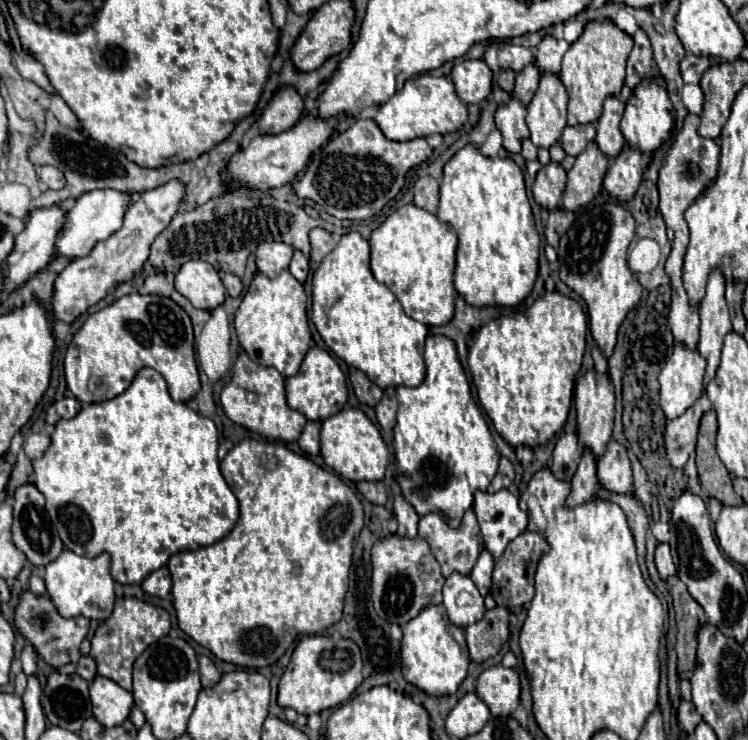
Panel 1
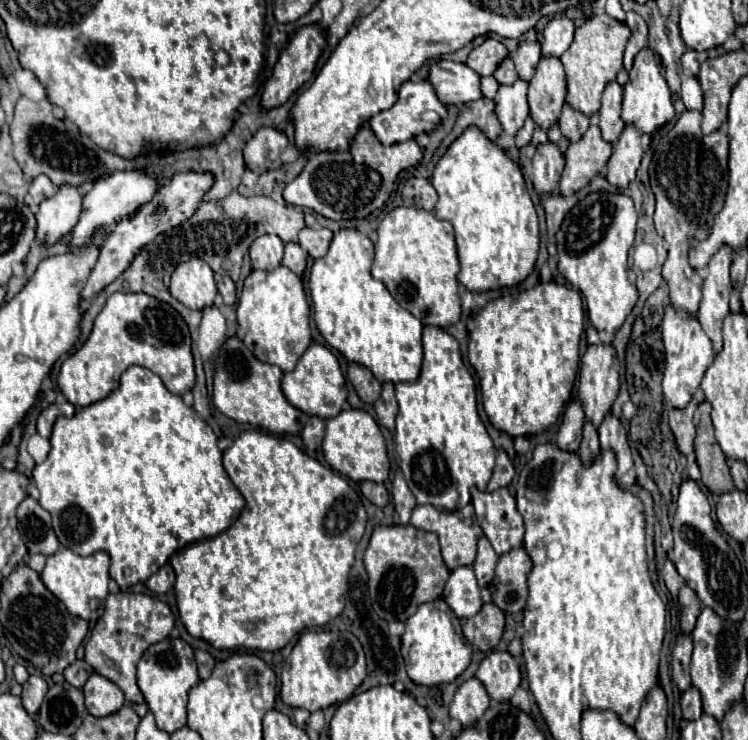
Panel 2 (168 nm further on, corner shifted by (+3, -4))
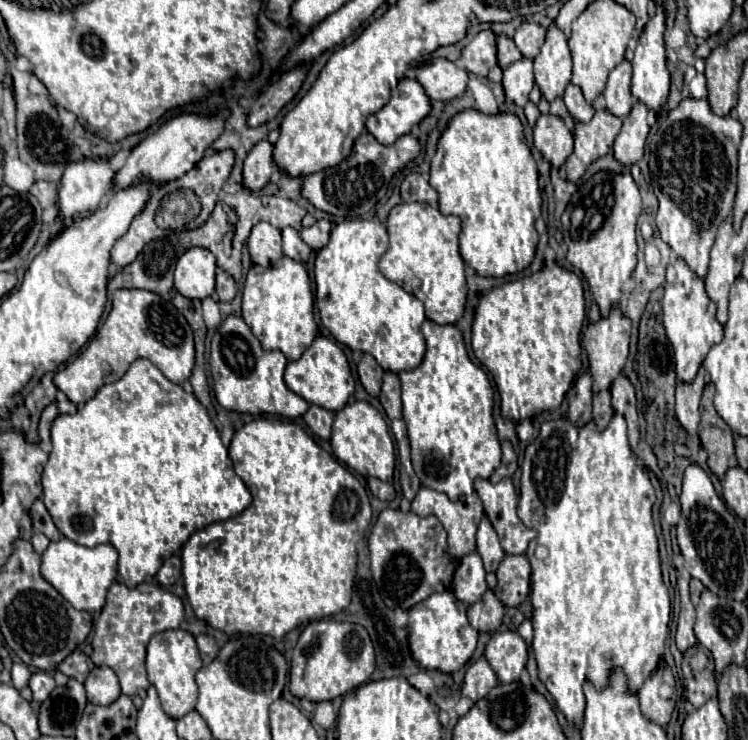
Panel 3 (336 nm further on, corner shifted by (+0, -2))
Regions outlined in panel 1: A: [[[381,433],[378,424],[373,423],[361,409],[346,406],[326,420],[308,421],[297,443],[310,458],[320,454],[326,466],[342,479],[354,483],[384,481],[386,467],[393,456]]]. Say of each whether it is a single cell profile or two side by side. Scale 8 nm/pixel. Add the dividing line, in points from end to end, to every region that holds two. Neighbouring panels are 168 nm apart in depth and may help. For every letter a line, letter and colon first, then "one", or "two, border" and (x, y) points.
A: two, border (321, 421), (319, 437), (319, 453)

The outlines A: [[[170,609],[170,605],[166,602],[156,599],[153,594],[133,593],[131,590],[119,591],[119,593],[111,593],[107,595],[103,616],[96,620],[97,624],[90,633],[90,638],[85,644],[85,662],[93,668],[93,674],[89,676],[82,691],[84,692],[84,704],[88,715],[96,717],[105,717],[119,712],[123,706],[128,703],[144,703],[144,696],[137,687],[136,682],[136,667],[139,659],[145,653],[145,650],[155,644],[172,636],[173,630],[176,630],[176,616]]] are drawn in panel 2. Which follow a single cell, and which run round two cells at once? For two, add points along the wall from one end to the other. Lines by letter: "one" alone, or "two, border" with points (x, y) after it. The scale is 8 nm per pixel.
A: two, border (94, 672), (110, 679), (120, 690), (127, 703)

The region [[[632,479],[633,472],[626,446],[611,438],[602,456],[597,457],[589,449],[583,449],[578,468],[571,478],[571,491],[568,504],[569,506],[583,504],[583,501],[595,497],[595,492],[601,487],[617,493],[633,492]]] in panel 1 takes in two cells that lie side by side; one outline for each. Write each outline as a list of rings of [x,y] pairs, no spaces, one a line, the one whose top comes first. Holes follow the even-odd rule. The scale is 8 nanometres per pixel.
[[[611,438],[606,451],[597,457],[597,477],[601,487],[611,492],[633,492],[633,472],[626,446]]]
[[[583,449],[578,468],[571,478],[569,506],[583,504],[583,501],[595,497],[595,492],[601,488],[597,477],[597,456],[589,449]]]

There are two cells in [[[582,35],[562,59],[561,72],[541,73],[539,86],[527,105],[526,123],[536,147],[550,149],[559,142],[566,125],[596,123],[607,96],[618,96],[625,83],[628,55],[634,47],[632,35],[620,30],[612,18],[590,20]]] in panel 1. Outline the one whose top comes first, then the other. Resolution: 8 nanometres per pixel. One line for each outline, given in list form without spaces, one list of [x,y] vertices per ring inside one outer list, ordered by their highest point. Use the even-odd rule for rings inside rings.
[[[612,18],[590,20],[582,35],[571,44],[562,59],[559,78],[569,97],[567,125],[596,123],[607,96],[618,96],[625,83],[628,55],[634,47],[632,35],[620,30]]]
[[[541,73],[539,86],[527,105],[526,123],[536,147],[550,149],[567,125],[569,97],[559,74]]]

